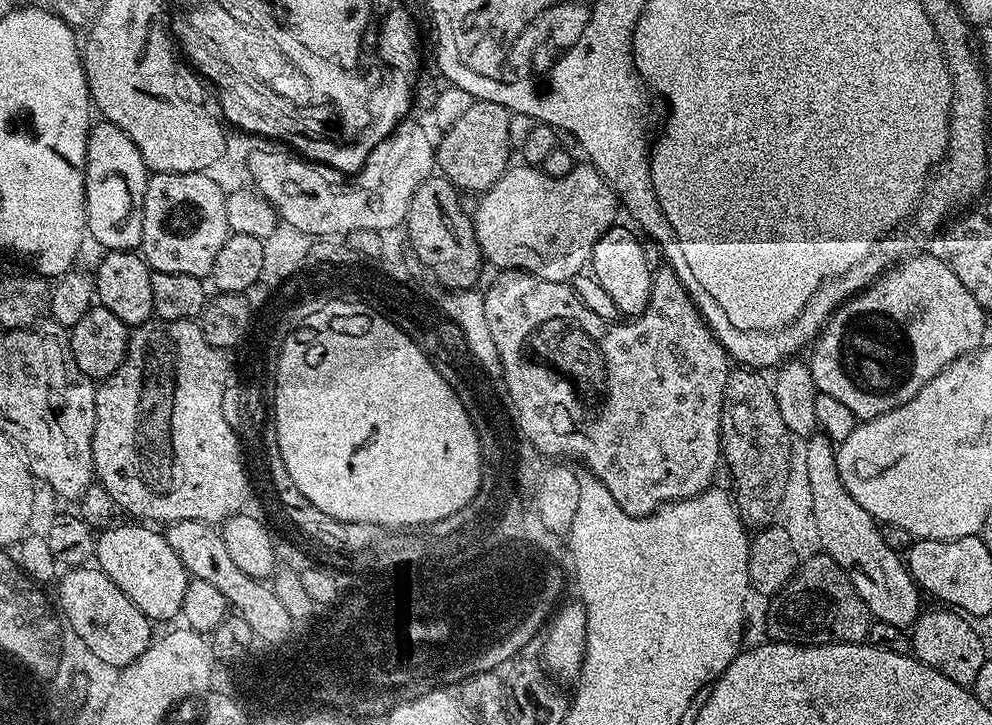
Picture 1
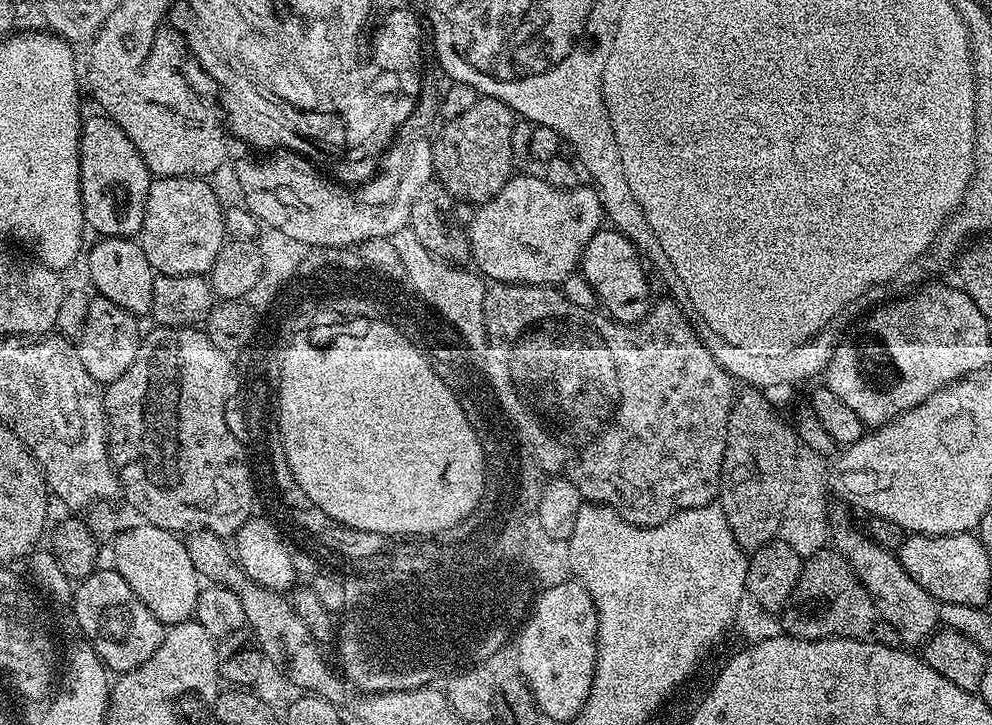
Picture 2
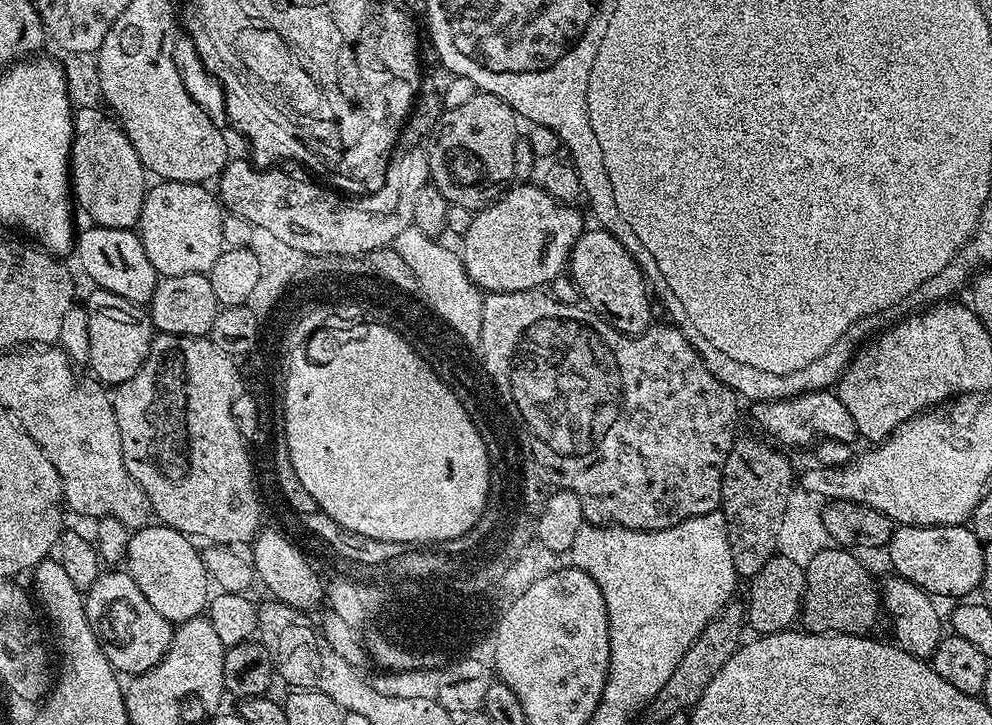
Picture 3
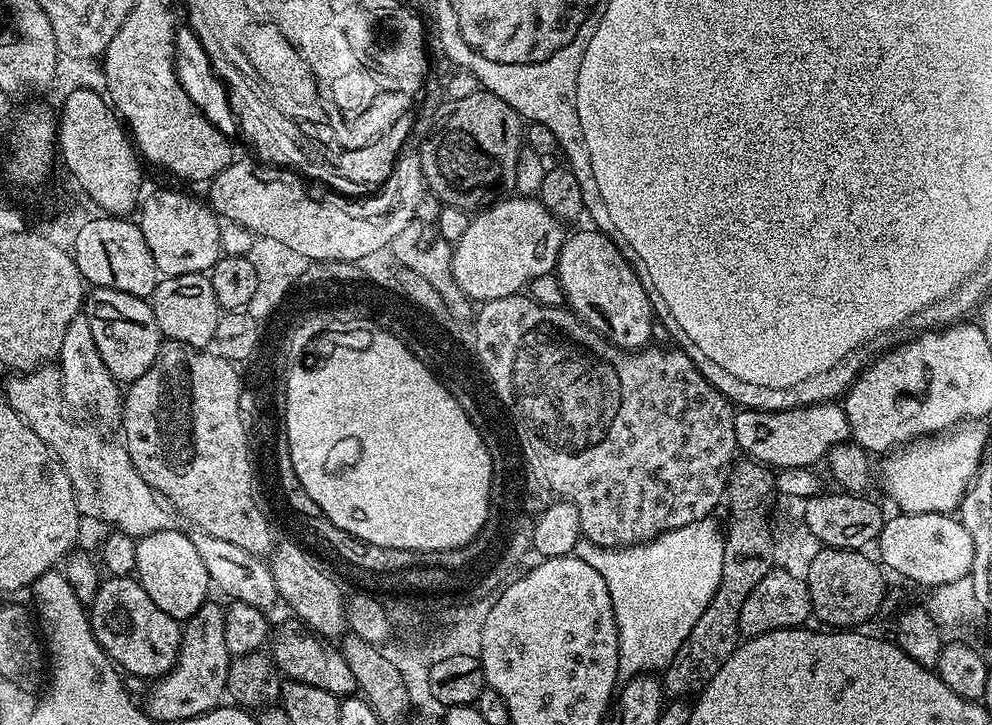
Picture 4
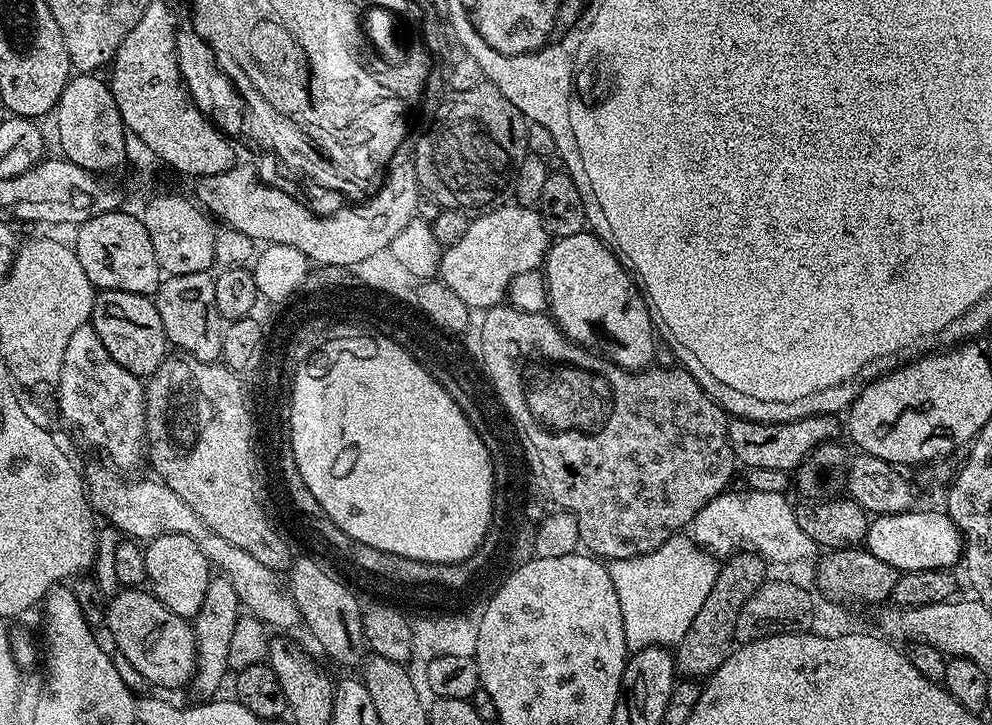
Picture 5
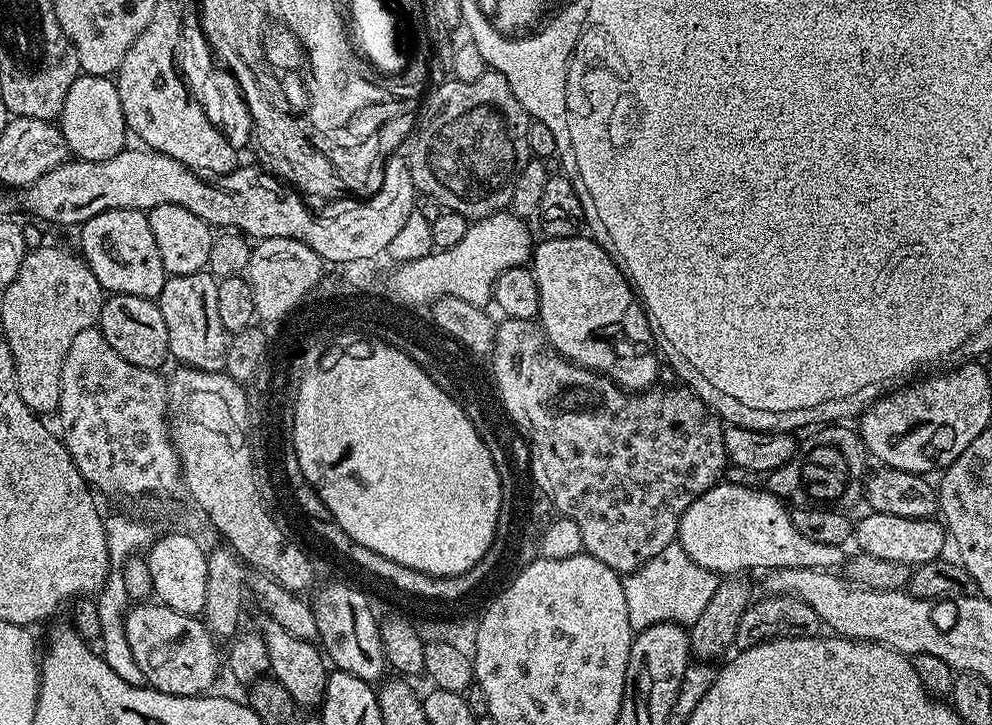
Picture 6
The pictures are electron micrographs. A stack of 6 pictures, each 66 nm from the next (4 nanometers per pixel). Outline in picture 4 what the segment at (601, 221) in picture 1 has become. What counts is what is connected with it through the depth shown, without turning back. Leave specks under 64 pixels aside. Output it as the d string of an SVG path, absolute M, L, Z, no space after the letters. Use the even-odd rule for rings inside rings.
M509 195L471 217L466 234L454 244L452 268L472 270L472 278L486 282L490 294L506 298L523 293L534 278L542 278L542 274L555 269L566 235L564 228L540 199Z

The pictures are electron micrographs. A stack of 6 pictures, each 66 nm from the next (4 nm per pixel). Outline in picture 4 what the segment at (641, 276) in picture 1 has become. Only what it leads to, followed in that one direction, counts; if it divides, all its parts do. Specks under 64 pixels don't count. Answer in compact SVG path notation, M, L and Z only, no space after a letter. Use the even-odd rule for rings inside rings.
M576 232L565 235L564 244L556 259L555 274L560 279L567 307L579 320L599 332L605 340L625 350L639 350L649 343L652 336L652 303L653 297L645 281L638 278L635 268L618 250L616 241L611 240L605 232Z

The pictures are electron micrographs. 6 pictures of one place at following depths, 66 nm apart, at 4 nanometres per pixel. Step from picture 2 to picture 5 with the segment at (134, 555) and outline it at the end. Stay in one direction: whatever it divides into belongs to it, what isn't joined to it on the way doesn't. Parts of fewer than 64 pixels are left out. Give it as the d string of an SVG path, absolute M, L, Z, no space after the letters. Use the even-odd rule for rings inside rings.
M166 534L147 541L144 548L144 561L146 562L147 587L153 596L157 596L164 605L174 614L185 618L195 618L202 606L202 598L206 598L206 586L210 579L210 565L202 550L189 536L182 534Z

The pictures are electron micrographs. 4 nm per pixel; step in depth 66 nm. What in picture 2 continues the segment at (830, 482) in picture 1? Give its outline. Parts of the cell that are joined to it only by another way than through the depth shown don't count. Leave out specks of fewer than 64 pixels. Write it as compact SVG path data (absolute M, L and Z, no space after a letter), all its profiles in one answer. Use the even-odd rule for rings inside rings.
M833 523L830 528L830 544L835 552L850 565L852 573L856 575L856 578L862 582L862 586L870 594L870 598L876 607L877 617L894 626L905 645L923 645L928 637L937 631L940 624L940 604L930 593L922 590L922 586L918 586L918 582L914 582L914 578L910 578L910 574L906 574L906 570L900 565L900 557L895 551L878 546L878 542L874 542L867 531L860 529L859 532L852 524Z

